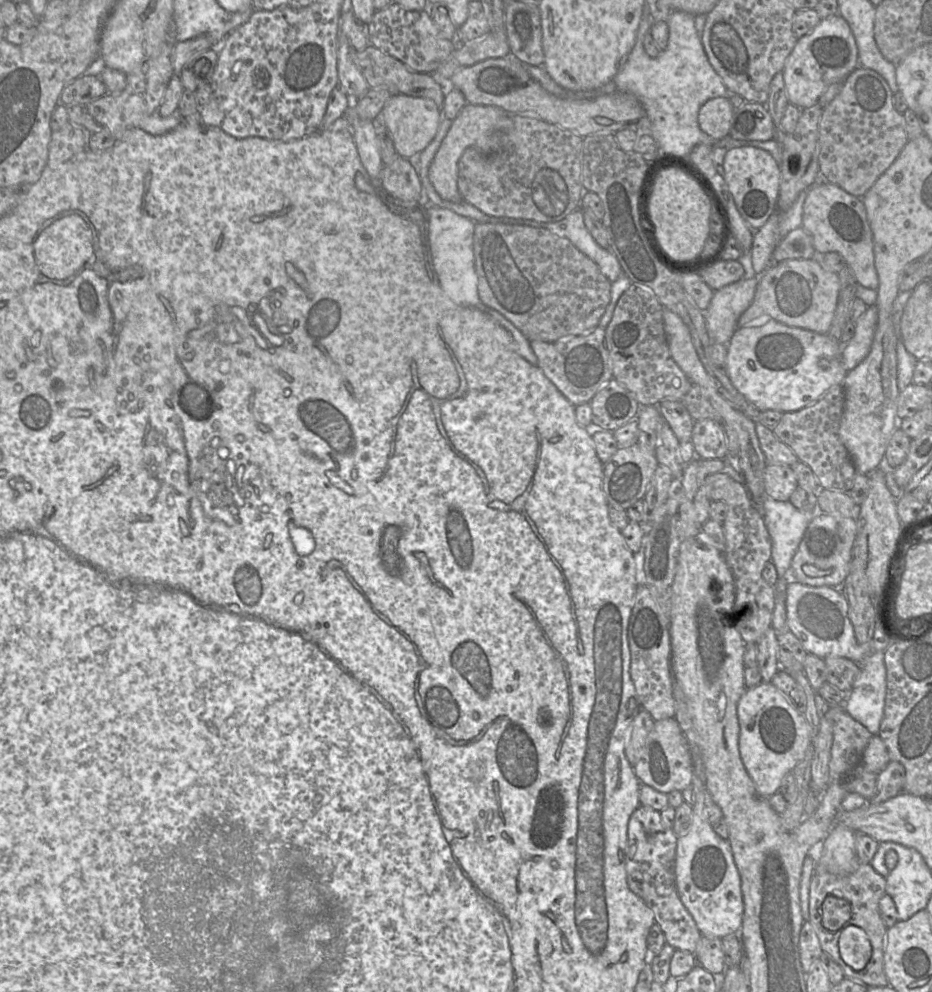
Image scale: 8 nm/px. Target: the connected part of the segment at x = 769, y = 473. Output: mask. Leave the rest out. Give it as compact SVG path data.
M767 464L763 473L763 486L766 497L776 501L788 501L798 484L790 466Z

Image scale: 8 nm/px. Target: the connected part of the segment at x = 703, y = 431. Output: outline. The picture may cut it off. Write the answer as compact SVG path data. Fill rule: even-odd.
M711 419L695 422L691 443L698 458L725 460L727 437L722 424Z

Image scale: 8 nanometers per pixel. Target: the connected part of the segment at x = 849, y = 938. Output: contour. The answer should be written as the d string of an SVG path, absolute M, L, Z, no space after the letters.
M849 925L843 928L838 946L841 958L854 971L863 970L871 958L869 938L860 927Z

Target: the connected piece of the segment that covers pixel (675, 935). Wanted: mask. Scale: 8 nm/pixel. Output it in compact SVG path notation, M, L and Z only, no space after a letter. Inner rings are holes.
M639 805L630 815L627 828L626 873L628 887L653 911L666 944L675 949L695 953L701 932L680 900L674 875L677 836L661 821L660 812Z

